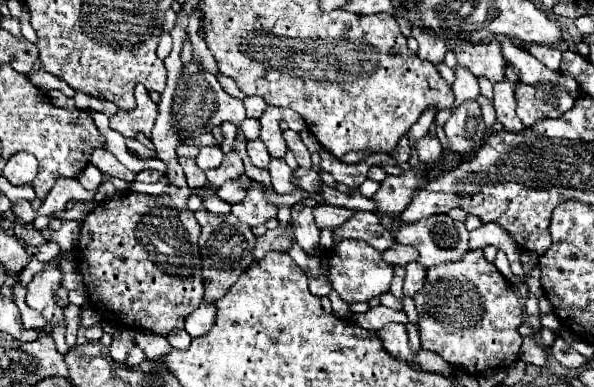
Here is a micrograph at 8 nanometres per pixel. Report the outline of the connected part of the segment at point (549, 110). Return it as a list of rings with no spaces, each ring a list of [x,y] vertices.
[[[518,84],[516,112],[524,126],[532,126],[546,118],[560,118],[574,106],[574,98],[560,86],[552,84]]]

